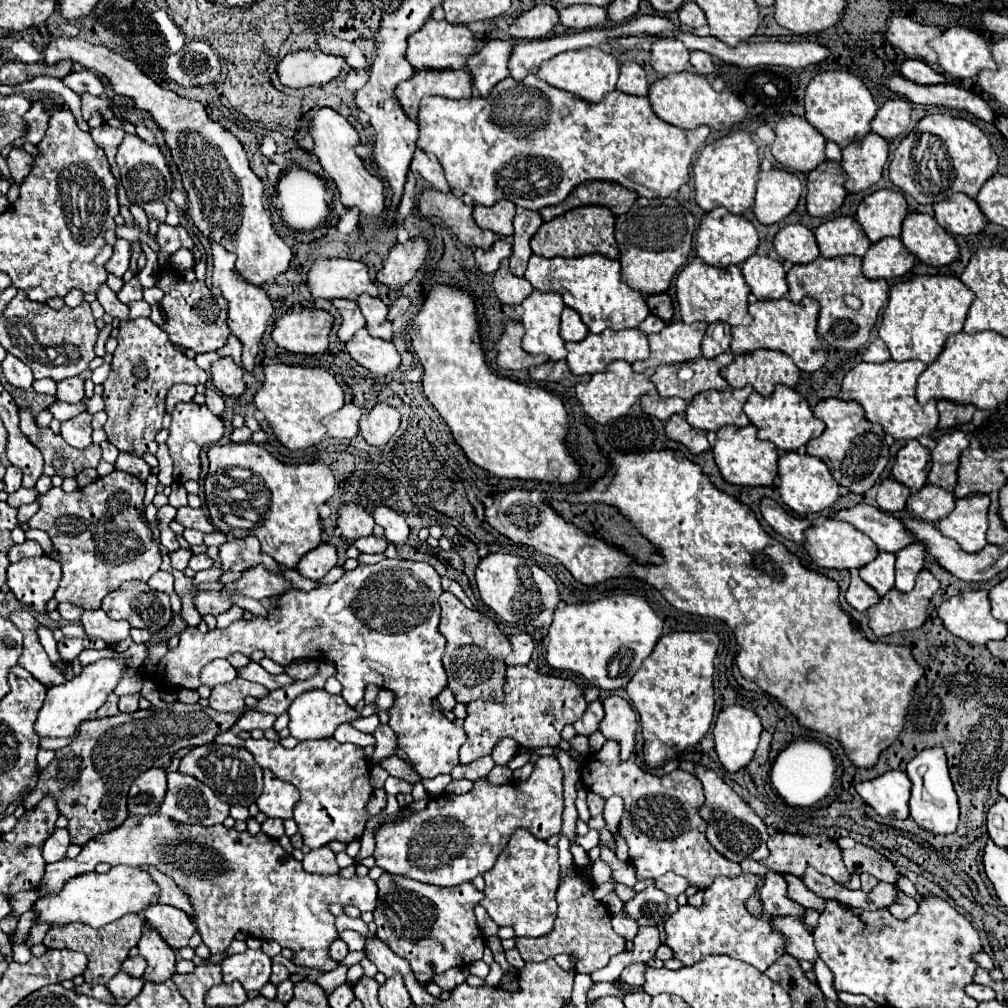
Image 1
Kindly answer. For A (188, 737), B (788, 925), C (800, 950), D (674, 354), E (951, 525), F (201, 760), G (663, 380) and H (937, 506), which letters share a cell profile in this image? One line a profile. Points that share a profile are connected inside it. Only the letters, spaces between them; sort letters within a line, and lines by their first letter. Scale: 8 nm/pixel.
A
B C
D
E
F
G
H

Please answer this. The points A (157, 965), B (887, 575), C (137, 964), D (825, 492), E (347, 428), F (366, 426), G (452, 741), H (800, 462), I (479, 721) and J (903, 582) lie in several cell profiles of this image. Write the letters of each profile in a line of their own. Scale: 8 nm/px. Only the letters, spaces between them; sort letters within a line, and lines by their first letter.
A
B
C
D H
E
F
G
I
J

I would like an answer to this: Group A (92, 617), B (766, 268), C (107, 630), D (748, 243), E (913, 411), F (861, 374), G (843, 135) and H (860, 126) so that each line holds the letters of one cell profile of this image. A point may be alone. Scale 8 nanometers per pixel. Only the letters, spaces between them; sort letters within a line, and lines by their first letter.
A C
B
D
E F
G H

